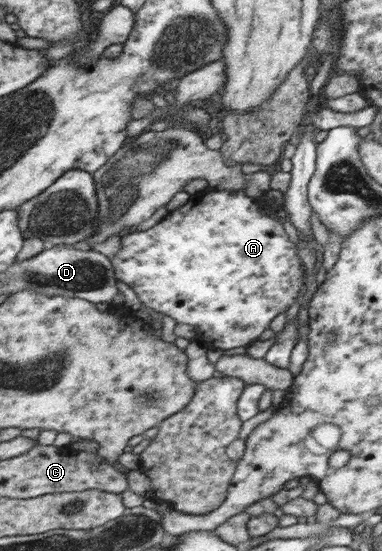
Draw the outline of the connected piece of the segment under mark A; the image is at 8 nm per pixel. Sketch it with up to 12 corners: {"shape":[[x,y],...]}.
{"shape":[[193,193],[119,237],[113,276],[214,349],[296,301],[268,204]]}

